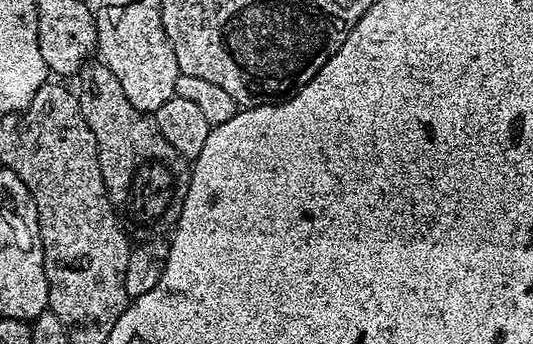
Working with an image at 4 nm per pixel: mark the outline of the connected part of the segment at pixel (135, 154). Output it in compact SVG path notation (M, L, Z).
M86 65L80 70L78 98L82 117L94 133L102 181L112 207L129 240L143 241L167 236L180 220L182 205L190 189L192 169L189 160L178 153L159 131L151 114L134 109L122 93L114 73L103 65Z

